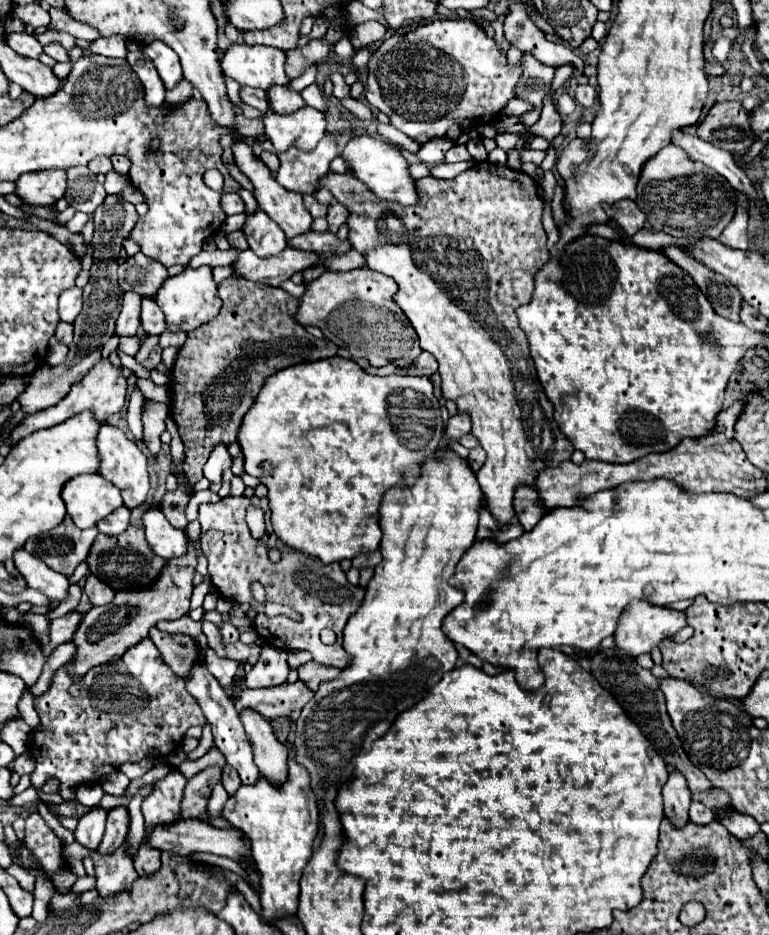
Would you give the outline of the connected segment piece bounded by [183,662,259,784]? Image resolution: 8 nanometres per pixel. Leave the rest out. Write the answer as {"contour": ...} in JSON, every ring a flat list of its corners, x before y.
{"contour":[[201,662,195,664,191,676,185,676,183,680,185,680,187,692,191,692,191,696,195,696,195,700,197,700,197,704,201,706,201,710,203,710,207,722,211,724,211,728,213,728,213,738,215,738,215,746,225,754,227,764,233,766,233,768,239,772,243,784,255,782,255,780,259,778,259,770,257,770,257,766,255,766,255,762,253,762,251,744,249,744,249,740,247,740,247,734,245,734,243,724,241,724,241,720,239,720,239,714,235,712,235,704,233,704,233,700,225,694,225,690,223,690,223,686,219,684,219,680,217,680,217,678,207,670,207,666,201,664]]}

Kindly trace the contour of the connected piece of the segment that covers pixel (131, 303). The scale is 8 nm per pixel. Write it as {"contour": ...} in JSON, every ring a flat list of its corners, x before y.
{"contour":[[125,292,123,296,123,308,121,314,117,318,117,336,125,338,125,336,135,336,137,328,139,328,139,304,141,304,141,296,135,292]]}

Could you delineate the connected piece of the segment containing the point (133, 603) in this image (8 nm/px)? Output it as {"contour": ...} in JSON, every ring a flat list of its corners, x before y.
{"contour":[[187,538,187,546,189,546,187,554,179,556,177,560,169,560,153,584,141,590,117,590,113,602,99,606,99,608,91,608,83,616,73,636,73,642,77,644,77,652,75,652,75,664,69,668,71,676,83,676,89,668,97,664,115,662,127,648,147,638,149,630,157,622,175,620,189,612,193,576,197,572,199,560,197,560,197,544,191,538]]}

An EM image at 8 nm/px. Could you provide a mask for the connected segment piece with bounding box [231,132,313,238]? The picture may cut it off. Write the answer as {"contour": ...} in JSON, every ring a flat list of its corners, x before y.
{"contour":[[233,132,233,144,231,144,231,148,233,148,235,164,239,166,239,170,241,170,241,172,251,180,251,184,253,184,253,194,255,194,255,198,257,198,257,202,259,202,259,208,261,208,263,212,267,212,267,214,281,226,281,230,287,234,287,238,293,238,293,236,303,234,303,232,309,232,309,226,311,226,311,220,313,220,313,218,311,218,311,214,305,210,299,192,297,192,297,194,295,194,295,192,287,192,287,188,279,186,277,180,273,178,273,172,265,166,265,162,263,162,259,156,253,154,251,146,243,142,243,136,241,136,241,134]]}

